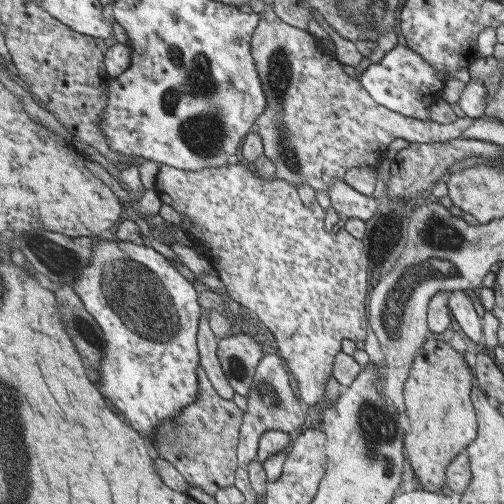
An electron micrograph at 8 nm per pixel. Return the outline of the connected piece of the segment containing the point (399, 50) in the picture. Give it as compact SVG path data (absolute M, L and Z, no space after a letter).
M396 43L396 46L387 51L379 63L371 63L355 78L358 78L359 83L367 90L368 96L377 104L398 112L401 116L427 122L427 108L433 102L433 92L435 98L439 98L443 88L443 76L433 70L433 66L429 66L420 54L409 49L408 46L403 47Z

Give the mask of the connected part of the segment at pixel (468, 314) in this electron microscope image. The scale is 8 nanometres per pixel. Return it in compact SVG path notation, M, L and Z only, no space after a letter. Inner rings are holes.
M451 290L448 293L447 308L453 320L458 322L461 330L474 342L482 340L482 320L477 316L471 299L463 290Z

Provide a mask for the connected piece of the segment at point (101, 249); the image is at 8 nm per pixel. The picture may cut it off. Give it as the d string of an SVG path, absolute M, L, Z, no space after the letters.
M94 240L90 246L91 257L90 262L85 268L80 270L80 273L74 278L71 288L75 294L81 299L86 311L93 316L99 324L105 337L105 358L101 360L101 378L97 388L101 388L101 394L111 400L111 404L117 408L117 412L121 412L121 418L137 432L143 432L147 438L155 434L155 428L160 426L161 422L167 422L169 419L175 418L185 406L195 402L198 398L198 379L197 379L197 348L195 348L195 332L197 332L197 320L199 320L199 303L197 302L197 294L193 290L193 286L187 282L184 276L164 257L161 256L154 248L146 244L121 241L121 240Z

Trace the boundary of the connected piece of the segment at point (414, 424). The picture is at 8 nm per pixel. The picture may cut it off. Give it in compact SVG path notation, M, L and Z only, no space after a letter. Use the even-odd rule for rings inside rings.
M425 340L424 347L416 353L403 387L404 413L411 423L404 434L405 454L422 490L441 492L447 465L474 441L479 421L469 402L473 378L463 356L441 340Z

